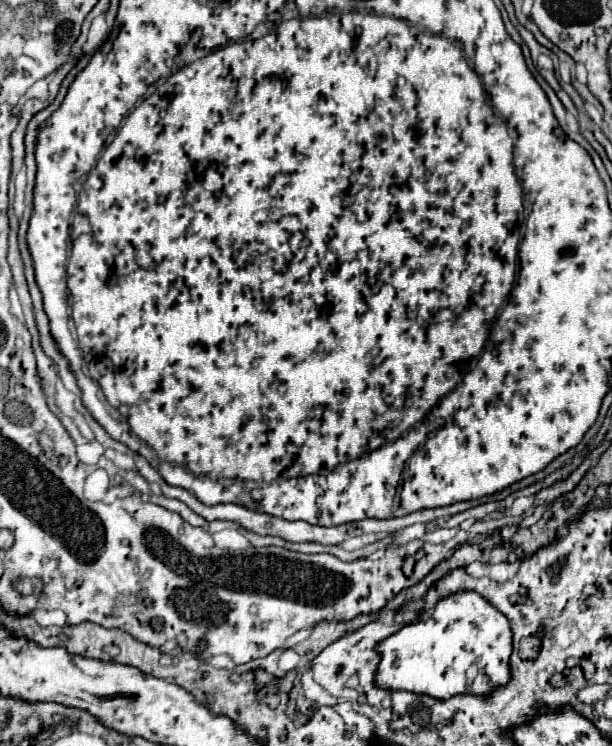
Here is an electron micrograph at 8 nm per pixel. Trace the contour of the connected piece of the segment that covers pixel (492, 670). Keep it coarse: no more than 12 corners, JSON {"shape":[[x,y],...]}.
{"shape":[[476,591],[376,645],[374,685],[432,699],[510,681],[510,621]]}

